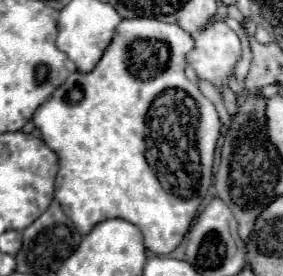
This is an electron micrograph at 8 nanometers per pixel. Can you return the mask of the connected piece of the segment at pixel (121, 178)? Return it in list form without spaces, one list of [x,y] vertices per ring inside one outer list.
[[[132,17],[132,19],[124,19],[120,23],[120,27],[116,29],[116,35],[110,43],[110,47],[104,51],[100,63],[94,67],[94,71],[90,73],[72,73],[66,83],[62,87],[56,89],[56,93],[52,95],[52,99],[44,105],[40,105],[36,109],[34,115],[34,125],[40,129],[42,139],[58,153],[60,157],[60,171],[56,175],[56,191],[54,191],[54,199],[60,203],[62,211],[72,219],[72,223],[76,223],[76,229],[86,235],[88,231],[92,231],[94,225],[106,221],[106,219],[126,219],[130,223],[134,223],[136,227],[140,227],[142,235],[144,235],[144,245],[150,253],[154,255],[168,255],[172,253],[184,239],[184,235],[190,229],[192,219],[196,217],[196,211],[202,203],[202,199],[206,197],[206,191],[210,187],[210,179],[212,179],[212,161],[214,161],[214,149],[216,149],[216,141],[220,137],[220,119],[218,113],[214,109],[214,105],[200,93],[198,83],[190,81],[184,73],[186,67],[186,55],[194,49],[194,39],[190,33],[186,33],[180,25],[176,23],[164,23],[158,21],[154,17]]]

